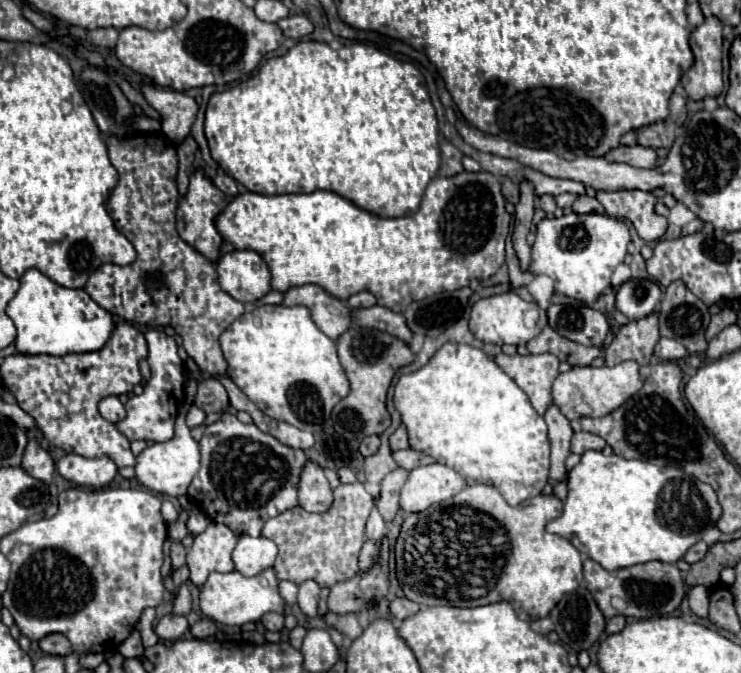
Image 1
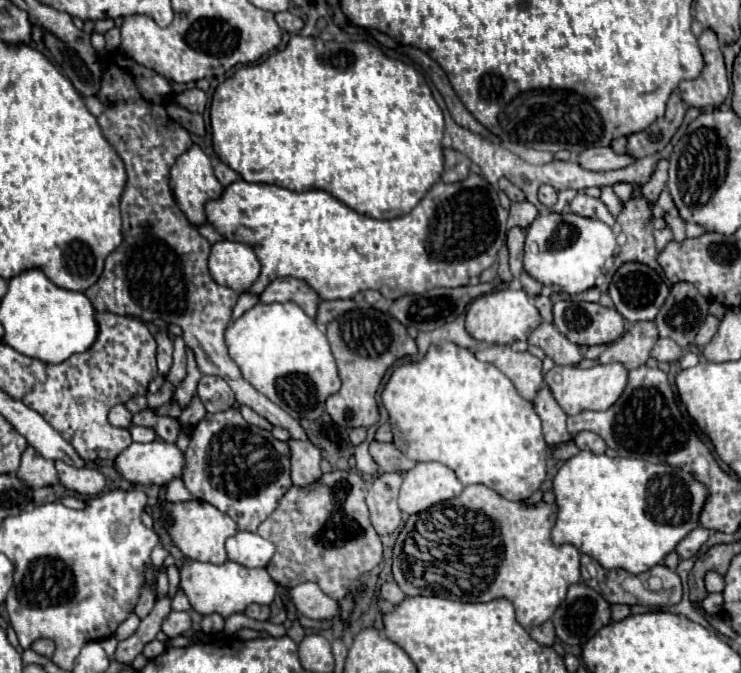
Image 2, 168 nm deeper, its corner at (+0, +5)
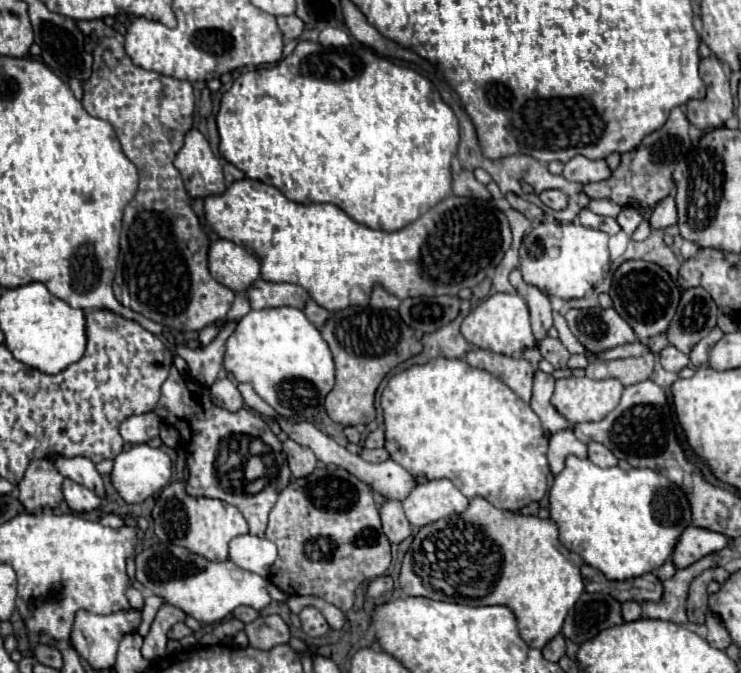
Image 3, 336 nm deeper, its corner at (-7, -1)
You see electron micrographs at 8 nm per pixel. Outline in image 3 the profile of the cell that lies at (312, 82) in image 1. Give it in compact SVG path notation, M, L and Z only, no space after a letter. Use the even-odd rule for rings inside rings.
M299 41L293 53L273 67L261 67L255 71L247 71L241 77L233 81L233 87L221 97L221 107L217 113L217 127L219 127L219 153L233 163L237 169L241 169L249 179L259 179L263 183L271 183L277 187L289 201L295 203L333 203L339 209L343 209L351 219L355 219L361 225L367 225L371 229L383 229L383 231L397 231L405 225L419 219L423 213L427 213L431 207L435 207L439 201L451 195L451 159L457 153L459 145L459 123L455 113L449 105L443 103L439 91L433 87L433 83L423 77L421 73L393 65L385 57L377 57L367 47L323 47L321 43L311 41Z

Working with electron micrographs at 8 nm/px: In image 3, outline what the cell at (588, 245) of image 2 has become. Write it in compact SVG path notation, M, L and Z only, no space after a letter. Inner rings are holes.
M541 223L523 237L519 247L521 273L525 283L539 287L547 295L557 295L561 299L585 297L603 279L603 269L609 265L609 235L603 231L587 229L581 225L551 225Z

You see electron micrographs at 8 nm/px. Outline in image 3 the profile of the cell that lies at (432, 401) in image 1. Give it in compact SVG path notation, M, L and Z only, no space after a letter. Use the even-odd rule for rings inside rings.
M437 357L425 365L415 365L393 375L381 393L381 409L385 449L391 459L411 471L411 475L449 479L463 495L467 495L467 499L483 497L505 511L519 511L545 495L551 477L547 463L547 435L539 427L539 417L531 407L491 373L467 365L463 359Z

